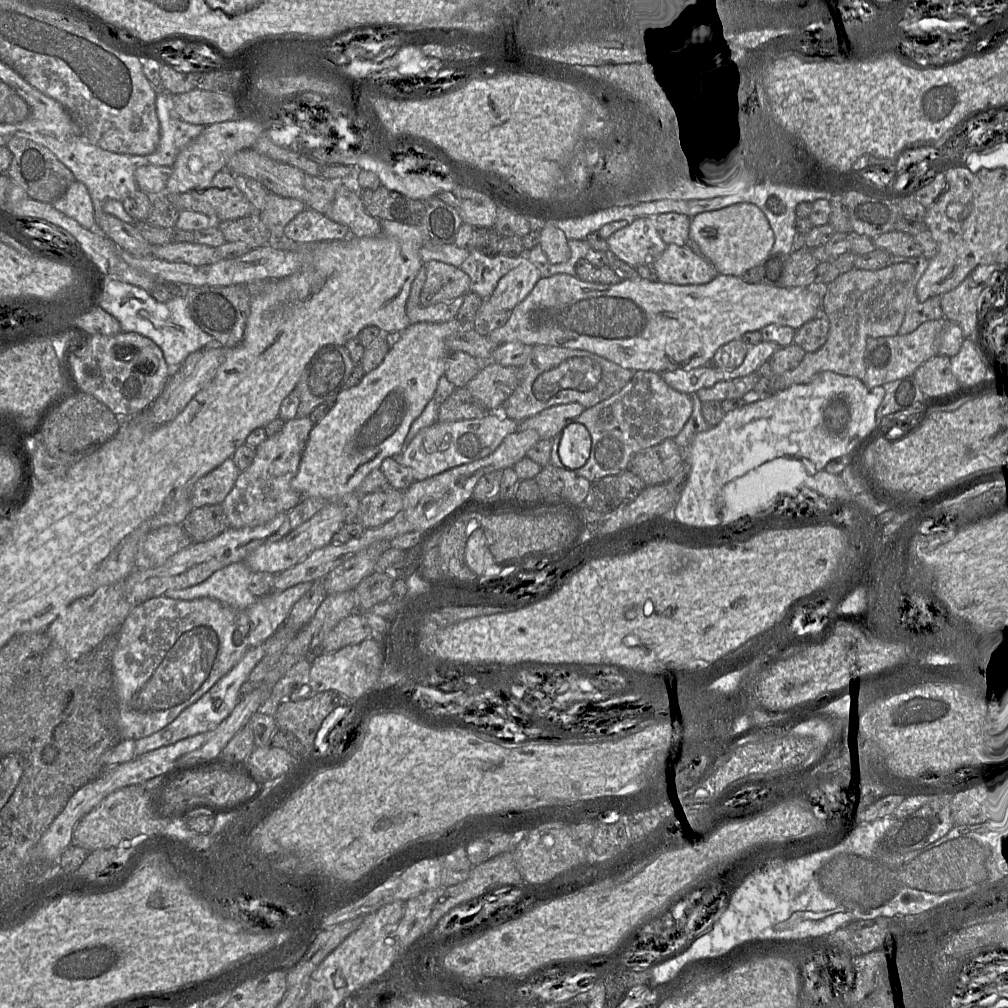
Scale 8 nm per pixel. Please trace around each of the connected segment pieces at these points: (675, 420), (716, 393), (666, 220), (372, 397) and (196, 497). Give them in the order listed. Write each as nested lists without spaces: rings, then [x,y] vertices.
[[[635,371],[621,391],[585,409],[552,438],[551,465],[573,470],[590,482],[618,476],[637,452],[676,437],[692,410],[691,396],[670,387],[661,374]]]
[[[756,372],[736,378],[730,381],[722,381],[712,387],[698,390],[697,396],[705,403],[709,401],[723,401],[727,399],[742,399],[748,392],[752,391],[760,377]]]
[[[675,212],[647,216],[662,240],[668,244],[684,246],[689,239],[691,217]]]
[[[457,318],[443,323],[420,322],[411,324],[401,332],[400,339],[390,348],[382,363],[367,373],[361,382],[356,386],[342,390],[338,396],[333,408],[312,428],[309,438],[304,449],[298,471],[291,480],[291,488],[299,492],[302,497],[320,497],[320,498],[341,498],[342,496],[357,491],[358,487],[374,469],[379,469],[384,459],[399,455],[404,449],[404,442],[412,423],[417,419],[425,409],[428,402],[432,399],[439,379],[445,375],[447,367],[447,357],[449,350],[446,347],[447,338],[455,332],[463,329],[473,329],[473,325],[463,325]]]
[[[231,458],[201,477],[193,486],[191,503],[194,508],[221,504],[233,488],[241,471]]]

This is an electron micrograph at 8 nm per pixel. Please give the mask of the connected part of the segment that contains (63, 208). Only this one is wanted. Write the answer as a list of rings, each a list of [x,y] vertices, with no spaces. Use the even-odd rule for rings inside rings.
[[[79,181],[73,182],[62,196],[52,202],[52,205],[86,229],[90,229],[96,222],[89,191]]]

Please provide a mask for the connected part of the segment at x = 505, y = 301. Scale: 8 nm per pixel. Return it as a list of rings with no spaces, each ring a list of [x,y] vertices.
[[[523,262],[498,281],[488,301],[495,307],[512,311],[528,296],[539,279],[539,270],[531,262]]]

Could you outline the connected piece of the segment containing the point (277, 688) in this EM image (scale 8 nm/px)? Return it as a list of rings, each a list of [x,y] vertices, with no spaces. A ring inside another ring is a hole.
[[[308,660],[293,665],[273,686],[265,707],[260,710],[270,711],[274,716],[274,711],[280,704],[305,700],[315,695],[316,692],[309,685],[310,669],[311,663]]]

